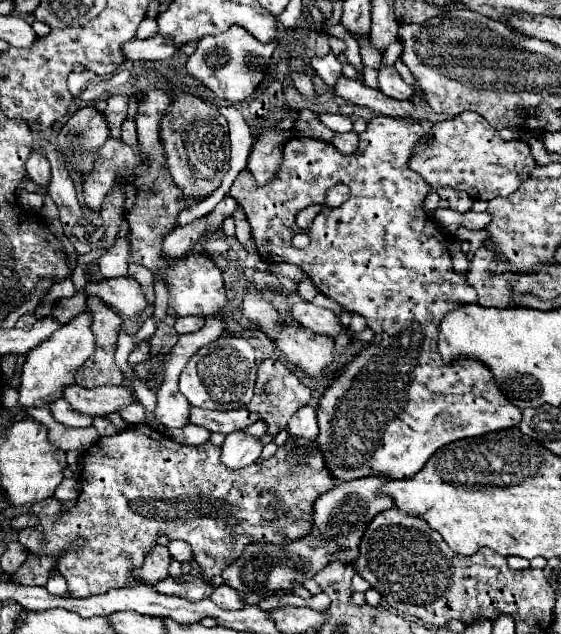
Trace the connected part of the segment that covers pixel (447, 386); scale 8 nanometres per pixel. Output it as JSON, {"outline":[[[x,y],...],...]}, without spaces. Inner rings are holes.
{"outline":[[[378,116],[368,122],[368,128],[359,135],[358,149],[348,156],[338,152],[330,142],[294,138],[284,146],[284,164],[272,182],[258,186],[252,174],[243,171],[226,194],[244,208],[252,238],[264,262],[290,262],[300,266],[322,294],[336,300],[346,312],[364,316],[368,328],[374,332],[374,340],[338,370],[316,408],[320,428],[316,444],[324,454],[328,470],[332,470],[340,484],[376,474],[390,480],[408,478],[438,448],[462,438],[516,428],[522,418],[522,410],[500,394],[492,372],[482,362],[476,362],[476,358],[460,358],[460,362],[446,366],[436,350],[438,326],[444,314],[456,310],[456,306],[476,302],[478,296],[466,282],[466,274],[452,270],[446,242],[456,240],[456,236],[448,234],[424,212],[424,200],[432,188],[408,166],[412,148],[424,134],[420,122],[412,118]],[[338,182],[350,188],[350,198],[340,208],[328,208],[324,206],[326,190]],[[312,204],[320,204],[322,210],[314,218],[312,228],[306,230],[310,236],[308,250],[298,250],[292,246],[292,238],[298,234],[294,220],[300,210]]]}

